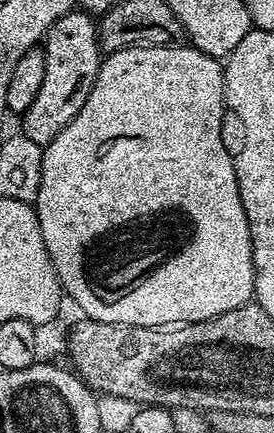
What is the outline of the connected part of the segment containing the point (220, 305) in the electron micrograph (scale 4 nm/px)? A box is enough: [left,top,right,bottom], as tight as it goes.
[35,44,255,326]

